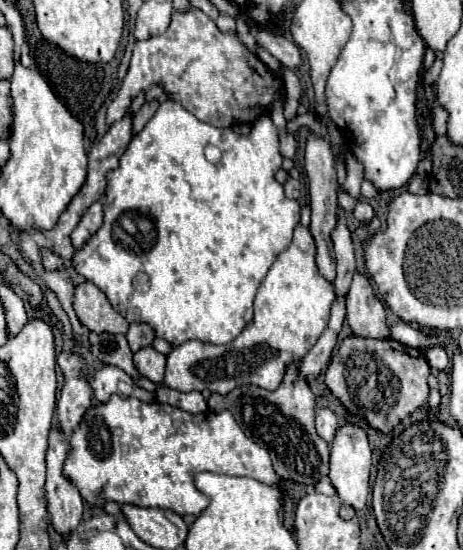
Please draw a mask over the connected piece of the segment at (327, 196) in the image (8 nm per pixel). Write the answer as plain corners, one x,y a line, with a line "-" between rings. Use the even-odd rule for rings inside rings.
310,134
308,136
308,144
306,144
306,176
308,176
308,188
310,188
310,206
312,206
312,222
310,222
310,232
316,240
316,248
318,248
318,254
316,254
316,264
318,264
318,270
320,274
334,282
336,278
336,262
330,254
330,248
332,248
332,242
330,242
330,234
338,222
336,218
336,208
338,208
338,182
336,182
336,170
334,170
334,156
332,156
332,150
330,150
330,144
328,140
316,136
316,134

